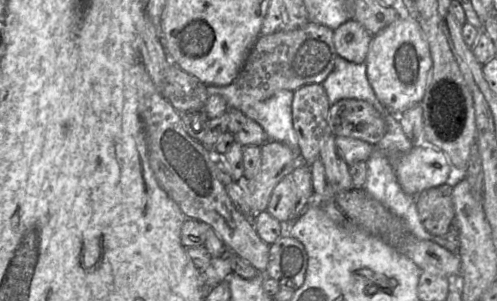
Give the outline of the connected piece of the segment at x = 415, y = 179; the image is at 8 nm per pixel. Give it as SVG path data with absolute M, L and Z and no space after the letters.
M422 142L406 154L390 158L397 181L411 196L447 183L452 167L445 153Z

